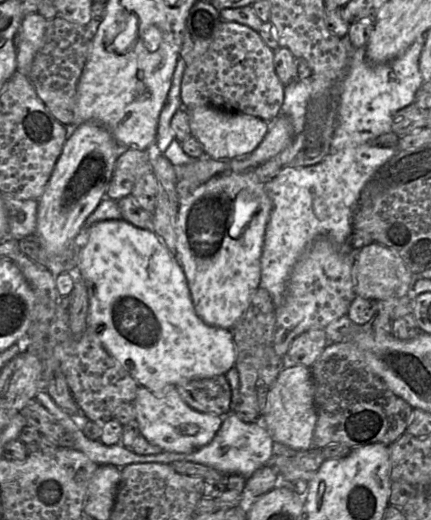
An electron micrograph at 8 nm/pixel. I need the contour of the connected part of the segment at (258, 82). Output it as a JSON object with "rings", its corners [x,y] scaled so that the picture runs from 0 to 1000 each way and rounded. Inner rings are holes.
{"rings":[[[515,38],[503,67],[480,98],[448,123],[432,127],[420,158],[420,192],[432,212],[459,204],[490,204],[599,225],[619,235],[652,217],[659,194],[659,163],[636,131],[636,96],[608,77],[601,63],[550,42]]]}

